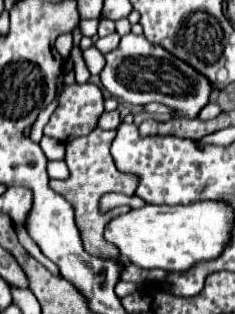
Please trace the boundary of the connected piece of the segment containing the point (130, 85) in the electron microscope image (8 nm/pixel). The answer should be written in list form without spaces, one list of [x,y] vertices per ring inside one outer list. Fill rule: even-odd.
[[[123,35],[121,43],[109,51],[105,59],[107,65],[101,71],[101,83],[113,97],[133,105],[145,105],[153,101],[163,103],[173,111],[175,119],[195,119],[199,111],[209,103],[209,97],[213,93],[213,83],[203,73],[199,73],[187,61],[167,53],[167,49],[161,45],[147,41],[143,35]]]

